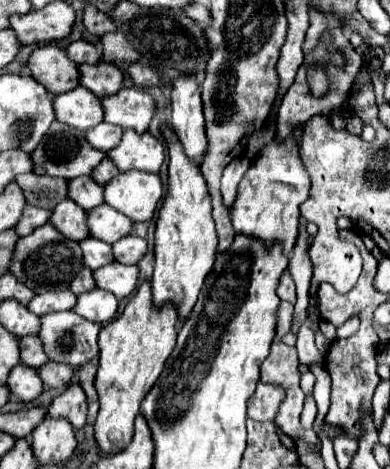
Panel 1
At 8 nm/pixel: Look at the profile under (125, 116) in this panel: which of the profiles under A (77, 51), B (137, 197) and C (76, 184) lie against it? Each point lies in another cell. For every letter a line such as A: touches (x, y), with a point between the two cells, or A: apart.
A: apart
B: apart
C: apart

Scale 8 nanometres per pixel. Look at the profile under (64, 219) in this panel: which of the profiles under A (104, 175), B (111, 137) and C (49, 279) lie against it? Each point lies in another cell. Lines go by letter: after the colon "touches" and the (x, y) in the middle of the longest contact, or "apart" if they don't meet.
A: apart
B: apart
C: touches (62, 234)

